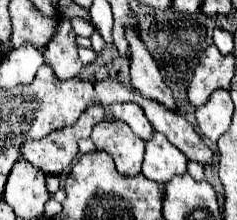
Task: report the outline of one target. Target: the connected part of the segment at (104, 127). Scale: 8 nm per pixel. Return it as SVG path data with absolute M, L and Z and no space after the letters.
M118 119L96 123L92 129L92 141L96 149L112 155L116 171L120 175L132 177L140 173L144 141L138 139L130 127L126 127L126 123Z

